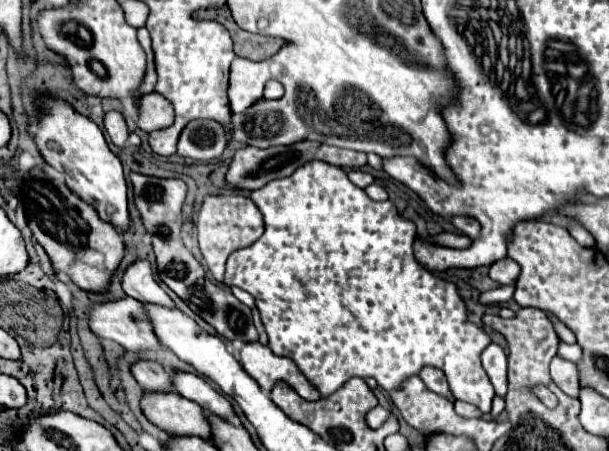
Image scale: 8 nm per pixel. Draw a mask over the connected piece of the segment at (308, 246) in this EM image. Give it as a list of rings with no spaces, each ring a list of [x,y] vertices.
[[[319,160],[307,162],[299,170],[295,170],[295,174],[291,174],[287,178],[273,180],[273,182],[265,184],[259,190],[265,190],[265,198],[281,198],[281,210],[271,210],[269,214],[265,214],[265,234],[255,244],[231,252],[231,256],[227,260],[225,282],[227,282],[227,286],[243,288],[245,292],[249,292],[255,298],[257,308],[261,312],[263,326],[265,326],[265,330],[269,334],[269,348],[277,356],[291,358],[299,366],[299,370],[309,378],[309,382],[321,392],[321,398],[331,396],[335,390],[339,390],[353,376],[359,376],[359,378],[369,378],[371,376],[385,390],[393,390],[403,380],[407,380],[407,376],[419,374],[419,370],[423,366],[435,366],[435,368],[445,372],[447,382],[449,382],[449,390],[451,390],[455,400],[463,400],[463,402],[475,404],[483,414],[491,412],[491,402],[495,398],[495,390],[493,390],[491,380],[485,374],[485,370],[481,366],[481,358],[479,358],[481,352],[485,350],[485,346],[491,342],[491,338],[479,326],[467,322],[467,308],[465,308],[465,302],[461,300],[455,284],[431,274],[427,268],[423,268],[415,260],[415,256],[413,256],[415,224],[405,220],[403,216],[399,216],[399,212],[397,212],[397,208],[393,206],[391,200],[385,200],[385,202],[371,200],[365,194],[365,190],[361,190],[361,188],[357,188],[357,186],[353,186],[349,182],[347,174],[341,168],[325,164],[325,162],[319,162]]]

